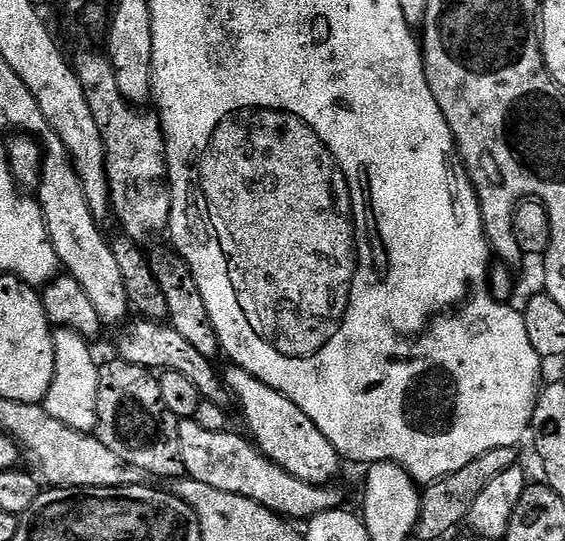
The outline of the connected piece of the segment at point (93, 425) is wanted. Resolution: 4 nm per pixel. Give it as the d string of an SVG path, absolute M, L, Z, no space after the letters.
M57 328L53 331L55 343L55 376L44 400L46 412L63 420L67 428L75 428L80 434L97 429L97 401L99 400L99 372L101 366L93 359L90 343L79 332Z

